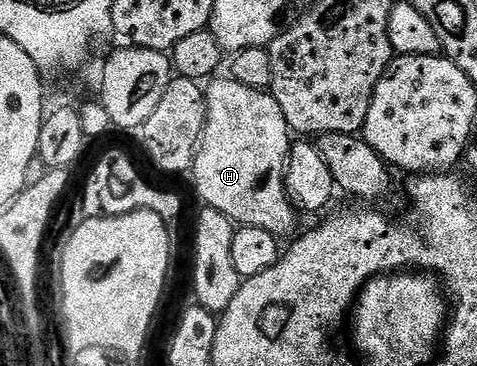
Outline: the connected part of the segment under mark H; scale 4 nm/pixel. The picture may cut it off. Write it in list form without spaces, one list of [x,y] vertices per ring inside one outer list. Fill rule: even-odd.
[[[231,77],[221,78],[214,78],[208,84],[210,87],[204,88],[205,128],[201,145],[193,158],[193,187],[205,207],[223,213],[234,224],[267,229],[267,233],[278,237],[292,236],[298,226],[298,212],[285,197],[285,162],[289,160],[291,132],[283,117],[283,109],[279,109],[279,101],[275,101],[269,91],[247,89],[247,85],[239,85],[239,81]]]

